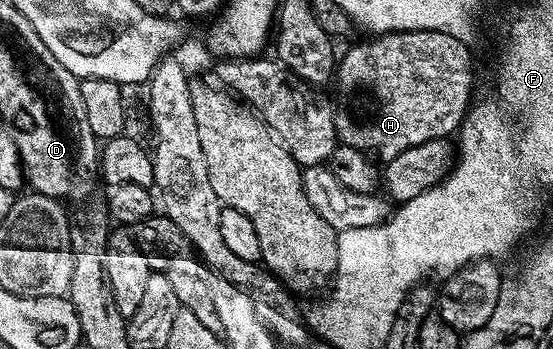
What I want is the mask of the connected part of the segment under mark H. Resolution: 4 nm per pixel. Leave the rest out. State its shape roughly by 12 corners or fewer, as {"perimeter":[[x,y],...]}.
{"perimeter":[[357,43],[333,75],[340,143],[385,164],[454,135],[472,47]]}

